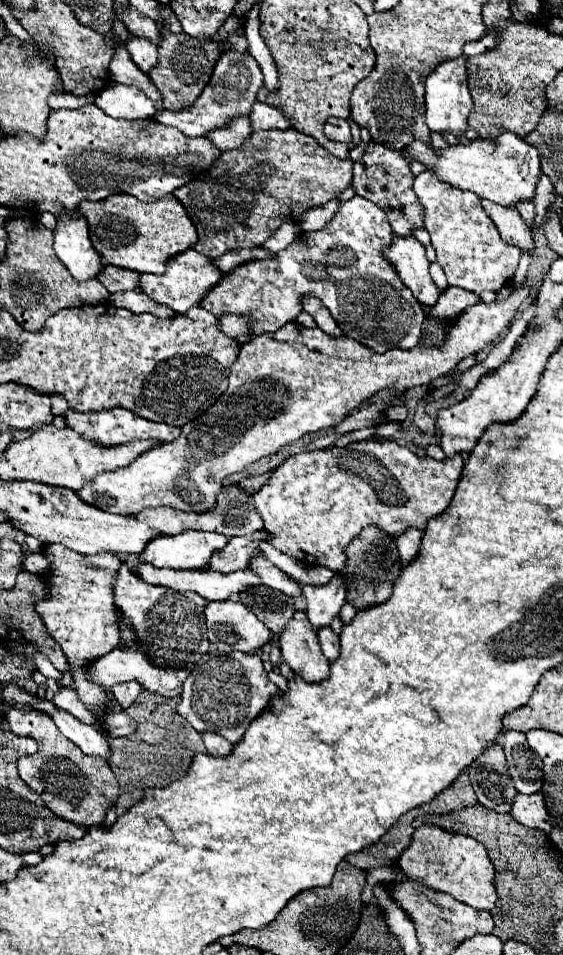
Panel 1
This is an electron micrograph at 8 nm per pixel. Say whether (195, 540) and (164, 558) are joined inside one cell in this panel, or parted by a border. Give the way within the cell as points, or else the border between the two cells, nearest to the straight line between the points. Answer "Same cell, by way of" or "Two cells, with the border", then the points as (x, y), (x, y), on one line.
Same cell, by way of (179, 545)

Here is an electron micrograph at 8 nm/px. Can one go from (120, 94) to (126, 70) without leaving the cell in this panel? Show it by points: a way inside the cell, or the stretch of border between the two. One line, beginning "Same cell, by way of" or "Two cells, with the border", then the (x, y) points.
Two cells, with the border (112, 81), (124, 85), (138, 87), (138, 89), (141, 89), (152, 100), (153, 106), (155, 107), (155, 110), (157, 110), (157, 112)

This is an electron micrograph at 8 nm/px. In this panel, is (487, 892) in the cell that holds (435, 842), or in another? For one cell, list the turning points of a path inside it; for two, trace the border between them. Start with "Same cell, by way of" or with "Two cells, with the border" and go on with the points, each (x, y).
Same cell, by way of (463, 851)

